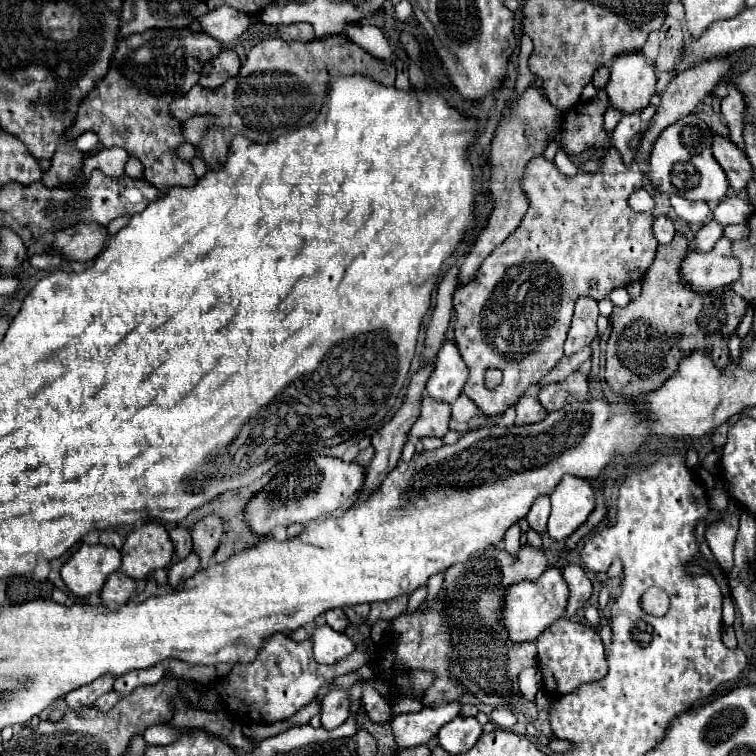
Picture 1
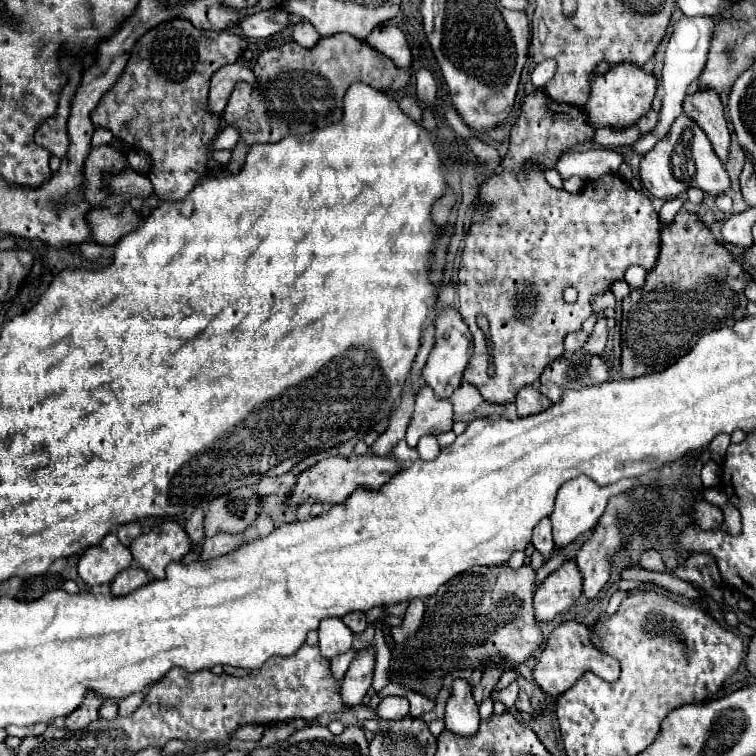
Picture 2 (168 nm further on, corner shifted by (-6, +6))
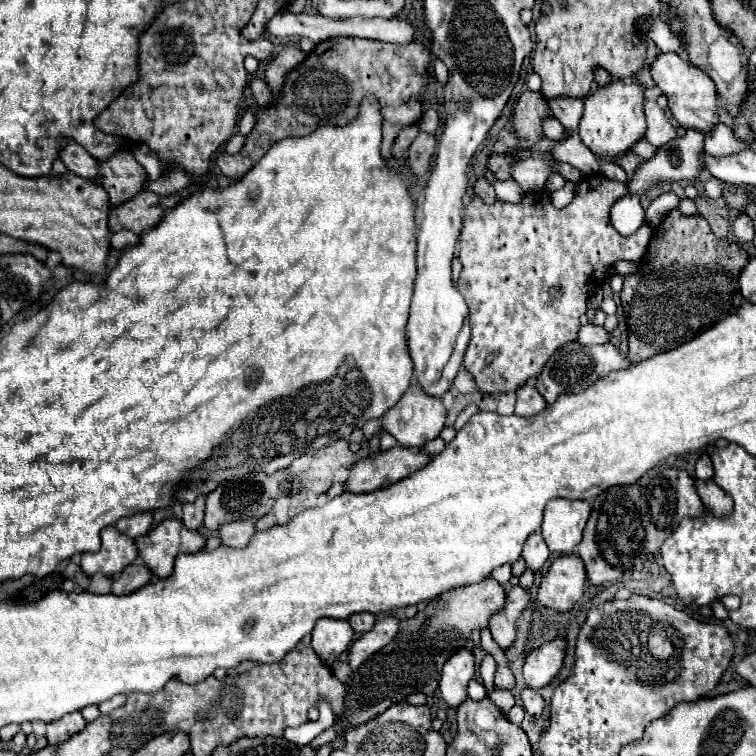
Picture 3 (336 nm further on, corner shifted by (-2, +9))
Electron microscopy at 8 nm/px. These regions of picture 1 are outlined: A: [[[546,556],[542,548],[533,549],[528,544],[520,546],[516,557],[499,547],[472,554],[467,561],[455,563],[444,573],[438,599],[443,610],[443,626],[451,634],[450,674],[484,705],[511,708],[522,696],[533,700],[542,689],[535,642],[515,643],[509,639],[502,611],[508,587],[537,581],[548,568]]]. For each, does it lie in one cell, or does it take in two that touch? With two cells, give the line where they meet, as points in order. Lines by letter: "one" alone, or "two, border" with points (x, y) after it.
A: two, border (536, 666), (526, 666), (517, 675), (516, 684), (522, 695)

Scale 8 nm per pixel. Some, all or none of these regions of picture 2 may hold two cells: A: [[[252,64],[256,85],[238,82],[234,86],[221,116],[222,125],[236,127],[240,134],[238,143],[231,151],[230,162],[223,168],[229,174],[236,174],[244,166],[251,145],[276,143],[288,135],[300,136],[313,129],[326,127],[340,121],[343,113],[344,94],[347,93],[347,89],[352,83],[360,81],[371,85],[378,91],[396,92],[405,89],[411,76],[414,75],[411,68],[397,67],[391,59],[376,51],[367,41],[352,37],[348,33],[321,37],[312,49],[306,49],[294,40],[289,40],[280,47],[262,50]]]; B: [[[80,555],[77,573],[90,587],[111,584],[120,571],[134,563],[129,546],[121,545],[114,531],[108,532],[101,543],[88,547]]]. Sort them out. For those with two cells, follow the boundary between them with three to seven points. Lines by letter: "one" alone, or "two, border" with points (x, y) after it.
A: one
B: one

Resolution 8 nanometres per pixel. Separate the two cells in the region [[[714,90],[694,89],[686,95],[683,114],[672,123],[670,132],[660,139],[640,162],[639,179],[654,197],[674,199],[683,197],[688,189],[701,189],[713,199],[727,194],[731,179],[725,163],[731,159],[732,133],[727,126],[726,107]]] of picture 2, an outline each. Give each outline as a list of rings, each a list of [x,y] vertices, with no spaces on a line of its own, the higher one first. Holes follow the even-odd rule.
[[[694,89],[684,99],[683,114],[704,130],[716,156],[725,164],[732,157],[733,135],[727,126],[726,107],[720,100],[714,90]]]
[[[681,114],[671,125],[670,132],[660,139],[648,154],[643,156],[639,170],[639,179],[644,188],[654,197],[674,199],[683,197],[688,189],[701,189],[713,199],[727,194],[731,187],[731,179],[725,164],[716,156],[712,144],[704,130],[686,114]]]

